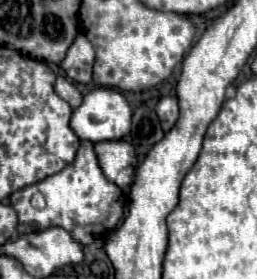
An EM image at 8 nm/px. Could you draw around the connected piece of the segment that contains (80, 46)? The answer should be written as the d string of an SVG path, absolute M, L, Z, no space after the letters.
M78 34L72 46L66 52L60 68L66 72L68 78L80 84L88 84L92 80L92 66L94 66L94 48L84 34Z

